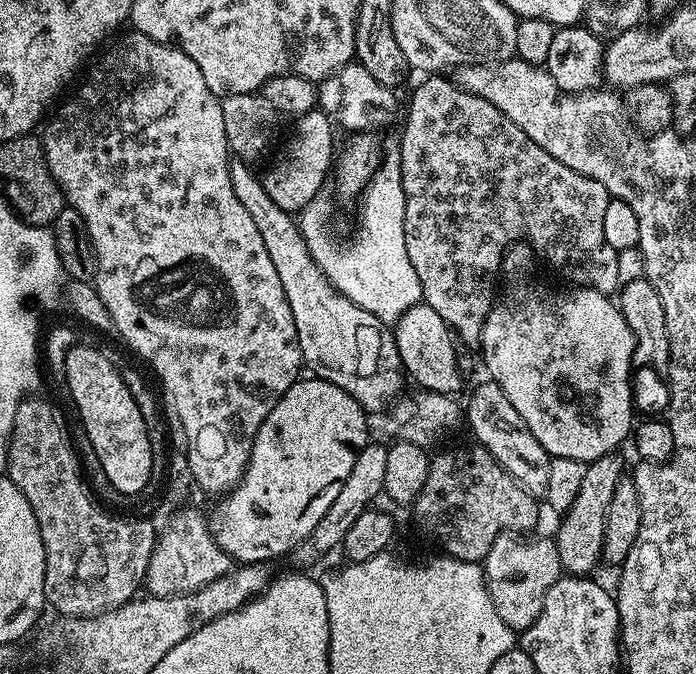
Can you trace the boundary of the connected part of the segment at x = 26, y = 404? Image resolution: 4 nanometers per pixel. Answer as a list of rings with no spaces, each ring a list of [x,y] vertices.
[[[26,398],[14,414],[12,437],[8,440],[8,467],[6,474],[26,494],[34,518],[38,518],[38,530],[42,534],[46,554],[44,575],[44,599],[49,609],[53,608],[64,618],[97,616],[121,608],[141,591],[148,563],[156,549],[158,528],[148,520],[119,520],[107,516],[98,503],[81,473],[80,461],[69,440],[68,421],[65,414],[44,400]]]

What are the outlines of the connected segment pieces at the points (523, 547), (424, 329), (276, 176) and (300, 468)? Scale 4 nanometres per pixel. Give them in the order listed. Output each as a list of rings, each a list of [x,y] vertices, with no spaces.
[[[520,534],[499,536],[482,561],[490,602],[494,602],[494,610],[498,610],[498,618],[502,618],[502,622],[506,622],[506,626],[510,626],[517,634],[523,634],[527,628],[534,626],[538,614],[542,614],[542,602],[546,602],[546,590],[550,590],[550,586],[554,586],[554,582],[562,575],[555,539],[528,539],[532,538],[525,538]]]
[[[423,302],[410,306],[406,314],[394,326],[394,335],[400,361],[404,364],[407,379],[425,392],[437,392],[443,396],[459,393],[460,368],[456,365],[457,341],[454,333],[430,305]]]
[[[319,110],[302,114],[293,124],[296,125],[293,126],[292,133],[289,134],[288,141],[284,144],[284,153],[273,162],[272,169],[268,173],[263,173],[262,179],[266,194],[270,194],[270,198],[274,198],[275,204],[282,206],[282,210],[298,214],[315,196],[321,195],[320,187],[323,186],[324,179],[330,176],[330,171],[333,169],[332,131],[334,131],[334,125],[332,119]]]
[[[301,378],[297,380],[296,383],[290,386],[290,390],[286,390],[284,397],[274,406],[274,410],[270,410],[270,414],[266,414],[266,422],[262,422],[258,434],[254,437],[254,446],[250,450],[250,458],[243,478],[240,479],[239,484],[231,492],[227,493],[217,503],[221,504],[213,510],[212,516],[210,512],[212,536],[218,542],[218,546],[222,546],[222,550],[226,550],[226,554],[231,556],[233,561],[240,564],[263,564],[273,562],[272,560],[286,555],[287,552],[288,555],[295,553],[296,549],[308,539],[309,534],[314,530],[314,526],[318,526],[318,522],[322,522],[326,510],[330,510],[330,506],[334,506],[334,498],[338,498],[338,493],[342,491],[346,478],[350,478],[350,470],[354,470],[354,462],[358,458],[358,454],[369,442],[366,409],[357,400],[350,398],[350,394],[346,394],[346,390],[334,386],[328,380],[319,378]]]

